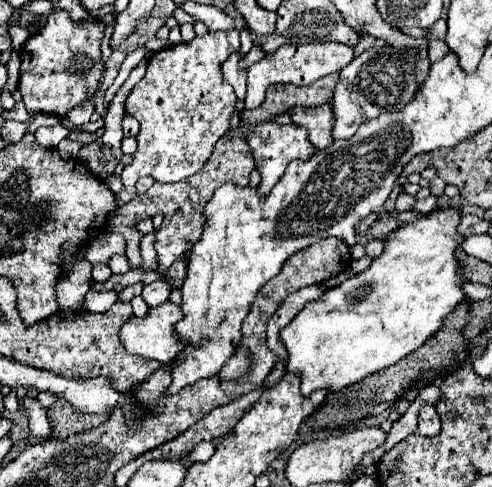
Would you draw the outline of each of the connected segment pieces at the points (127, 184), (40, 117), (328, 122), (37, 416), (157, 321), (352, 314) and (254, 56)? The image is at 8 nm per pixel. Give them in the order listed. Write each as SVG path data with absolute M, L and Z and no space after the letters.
M238 30L208 32L192 42L155 52L150 58L144 78L126 100L126 110L138 120L140 129L132 164L122 170L124 190L116 194L118 208L136 196L136 182L142 176L152 176L158 182L180 182L204 166L216 140L230 128L236 94L222 80L220 64L238 48Z
M37 114L29 124L28 131L34 133L40 127L49 127L60 124L60 117L54 114Z
M322 104L322 106L314 106L314 108L296 106L296 108L288 110L288 114L292 116L294 124L304 126L308 130L308 138L318 150L324 150L334 142L334 138L332 138L334 114L332 114L330 104Z
M24 396L24 398L20 400L20 406L24 408L24 412L26 412L28 420L30 420L30 432L32 432L32 436L38 436L38 438L50 436L52 426L50 426L50 422L48 422L48 414L46 414L46 410L40 406L40 402L38 402L38 400L32 400L32 398L28 398L28 396Z
M164 302L156 308L148 308L146 316L136 316L132 314L122 326L120 326L120 342L124 344L124 348L130 352L130 354L138 354L138 356L144 356L144 358L152 358L152 360L158 360L162 364L170 362L182 348L182 342L178 340L176 332L174 332L174 324L182 318L182 312L180 312L180 306L172 304L172 302Z
M438 208L428 218L396 228L386 238L384 252L372 260L362 272L346 280L344 284L326 290L318 300L308 302L302 312L280 332L280 342L288 352L286 372L298 372L302 382L302 394L310 396L314 390L338 392L366 376L384 370L406 354L420 348L452 312L452 308L466 296L460 290L464 282L458 274L458 260L454 256L456 246L464 240L458 232L460 212L452 208Z
M254 44L252 46L252 50L242 58L242 68L248 68L248 66L252 66L254 62L258 62L258 60L262 60L266 54L262 52L262 46L260 44Z

